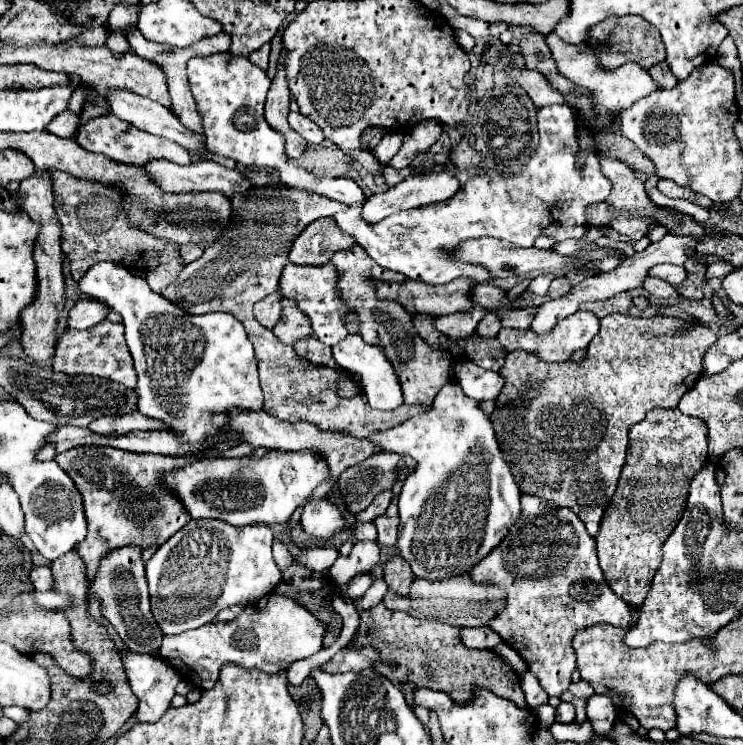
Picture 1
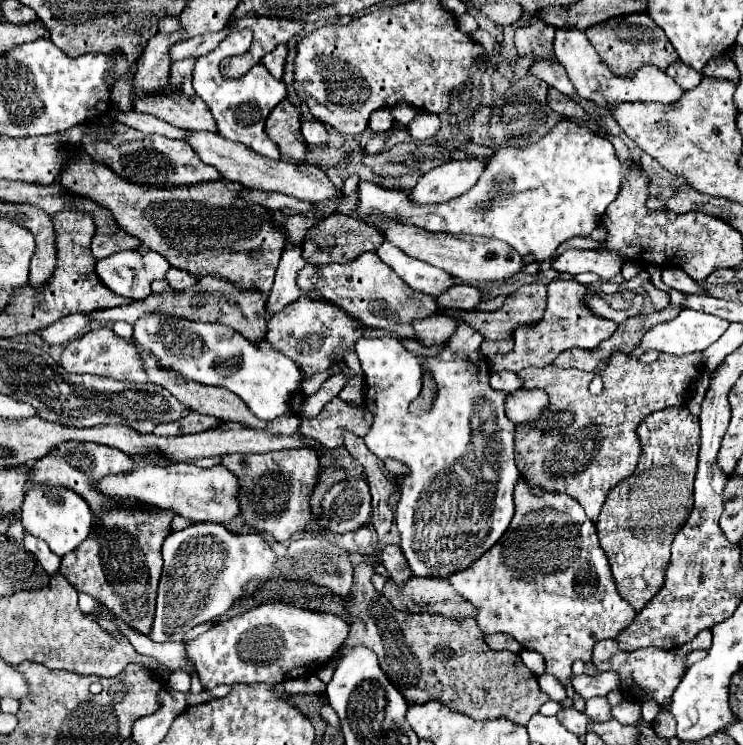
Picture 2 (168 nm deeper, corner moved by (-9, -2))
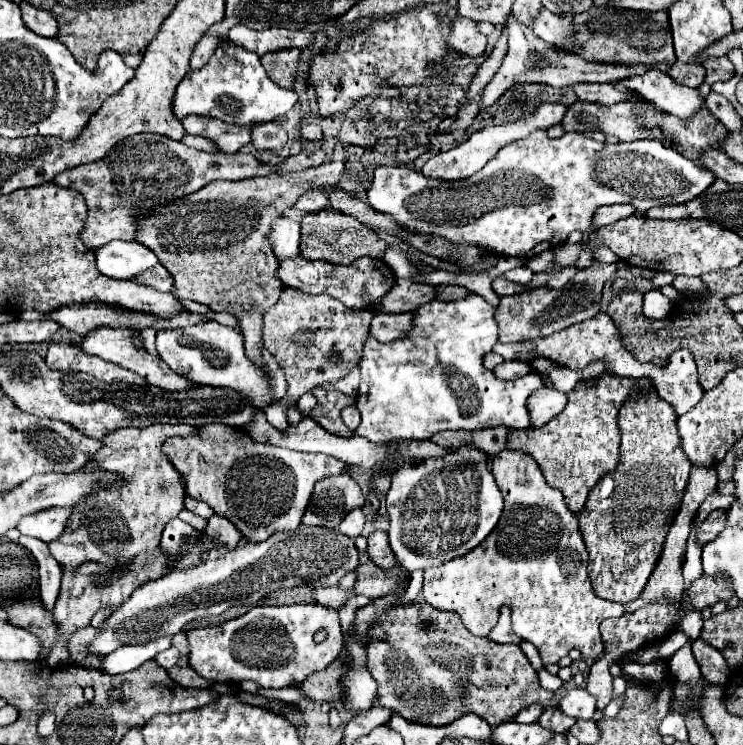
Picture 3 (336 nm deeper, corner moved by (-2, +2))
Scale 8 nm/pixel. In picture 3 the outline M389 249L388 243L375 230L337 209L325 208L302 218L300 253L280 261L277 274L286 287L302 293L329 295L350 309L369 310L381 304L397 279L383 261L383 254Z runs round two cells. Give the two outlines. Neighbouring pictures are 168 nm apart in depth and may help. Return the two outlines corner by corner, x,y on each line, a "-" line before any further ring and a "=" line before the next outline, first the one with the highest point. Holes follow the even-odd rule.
325,208
322,211
305,214
301,220
299,255
308,260
324,260
338,265
350,265
362,257
383,259
389,250
388,243
381,239
371,228
363,225
354,217
345,216
337,209
=
298,254
279,262
278,278
286,287
298,289
302,293
313,295
325,294
341,301
350,309
367,309
373,305
381,304
386,293
394,285
397,277
383,259
362,257
350,265
338,265
324,260
308,260

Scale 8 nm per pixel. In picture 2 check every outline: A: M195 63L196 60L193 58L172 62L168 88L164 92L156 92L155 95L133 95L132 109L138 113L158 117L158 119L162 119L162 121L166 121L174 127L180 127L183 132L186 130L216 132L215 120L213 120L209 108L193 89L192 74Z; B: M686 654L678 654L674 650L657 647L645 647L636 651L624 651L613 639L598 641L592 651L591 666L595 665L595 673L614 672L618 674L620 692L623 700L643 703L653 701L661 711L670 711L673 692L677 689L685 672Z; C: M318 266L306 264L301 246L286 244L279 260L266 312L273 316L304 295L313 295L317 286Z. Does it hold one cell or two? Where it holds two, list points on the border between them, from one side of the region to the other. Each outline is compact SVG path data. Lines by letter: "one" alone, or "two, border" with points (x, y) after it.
A: one
B: one
C: two, border (305, 263), (296, 273), (295, 279), (296, 285), (302, 293)

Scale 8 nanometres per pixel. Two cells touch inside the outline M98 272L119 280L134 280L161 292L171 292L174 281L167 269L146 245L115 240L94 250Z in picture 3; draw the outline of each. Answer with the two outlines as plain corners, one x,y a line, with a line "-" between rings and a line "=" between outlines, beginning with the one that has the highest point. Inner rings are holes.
115,240
94,250
98,272
119,280
133,280
159,263
146,245
136,241
=
160,262
154,265
153,268
146,270
146,272
140,273
133,280
135,283
149,286
161,292
171,292
171,289
174,288
172,276
167,273
167,269

